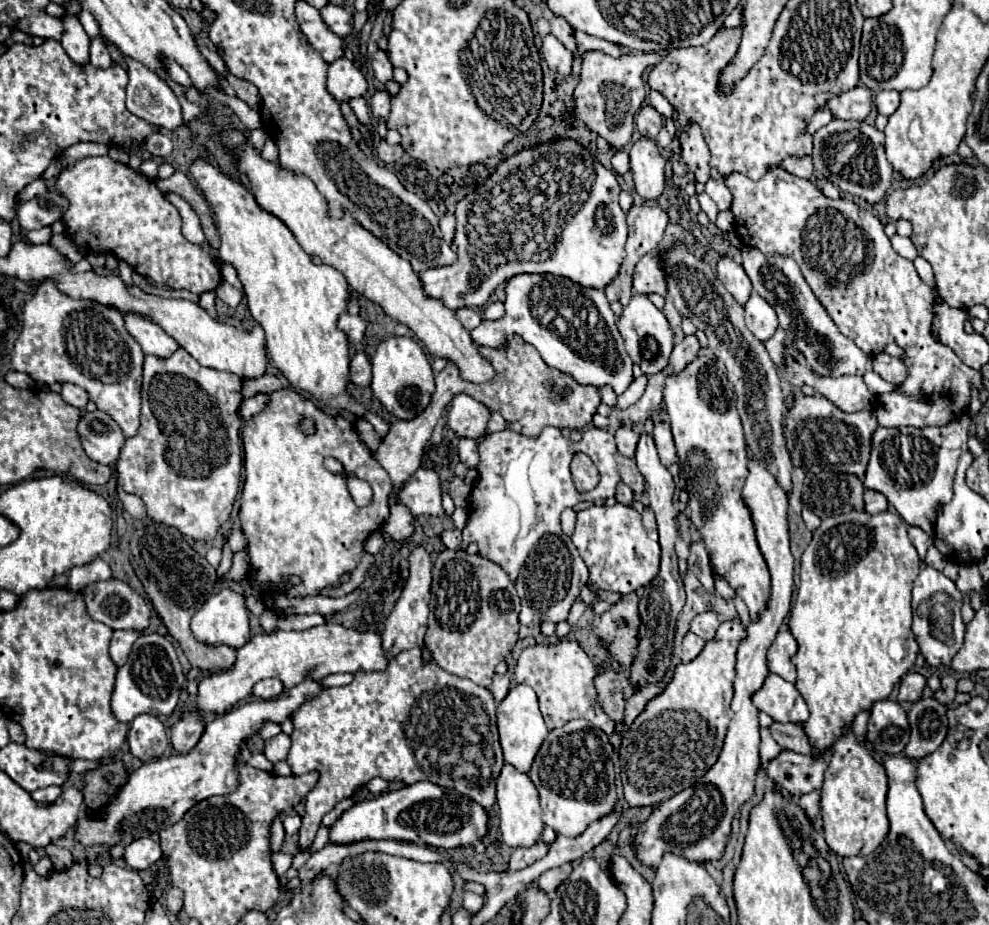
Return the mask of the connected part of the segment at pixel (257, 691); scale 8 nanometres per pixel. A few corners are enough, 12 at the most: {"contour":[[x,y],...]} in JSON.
{"contour":[[260,680],[256,698],[274,698],[284,690],[280,680]]}

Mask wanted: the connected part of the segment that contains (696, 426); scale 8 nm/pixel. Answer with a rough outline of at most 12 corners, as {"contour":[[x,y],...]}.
{"contour":[[714,356],[666,376],[690,522],[750,618],[770,574],[746,440]]}

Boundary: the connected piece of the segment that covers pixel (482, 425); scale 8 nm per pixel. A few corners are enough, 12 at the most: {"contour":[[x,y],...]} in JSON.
{"contour":[[466,394],[448,404],[448,426],[466,438],[484,434],[490,410]]}

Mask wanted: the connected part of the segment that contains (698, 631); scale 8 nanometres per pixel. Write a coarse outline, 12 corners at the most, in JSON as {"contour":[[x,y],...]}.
{"contour":[[716,612],[698,614],[690,632],[712,640],[720,622]]}

